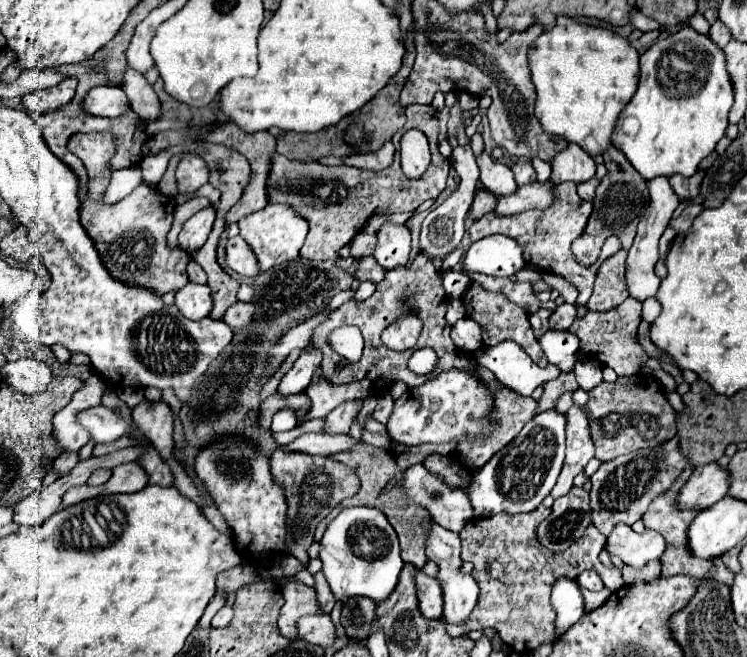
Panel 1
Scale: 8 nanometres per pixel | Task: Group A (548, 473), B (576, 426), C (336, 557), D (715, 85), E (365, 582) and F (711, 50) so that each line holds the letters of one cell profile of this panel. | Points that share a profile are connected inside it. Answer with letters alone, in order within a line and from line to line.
A
B
C E
D F

